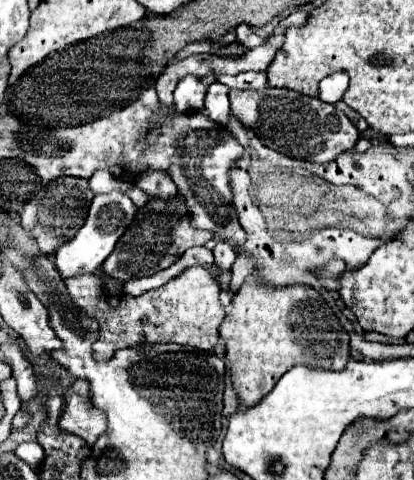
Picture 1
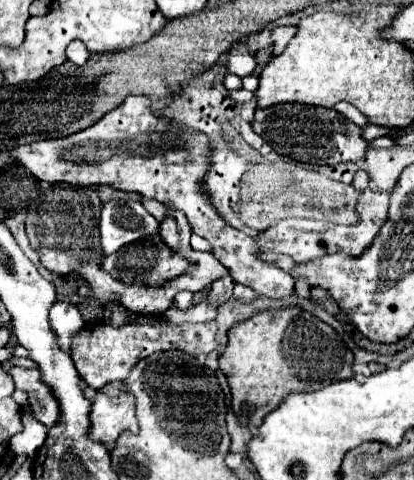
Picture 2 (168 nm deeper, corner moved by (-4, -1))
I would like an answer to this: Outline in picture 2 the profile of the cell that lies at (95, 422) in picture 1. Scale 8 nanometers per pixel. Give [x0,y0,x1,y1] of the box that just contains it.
[89,381,137,449]

